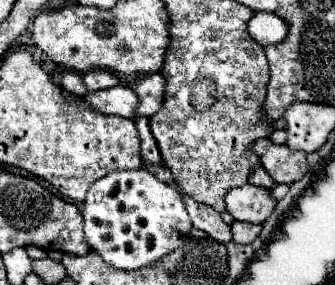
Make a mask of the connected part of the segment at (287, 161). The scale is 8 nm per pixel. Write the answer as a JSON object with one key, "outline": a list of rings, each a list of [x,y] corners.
{"outline":[[[257,139],[253,149],[275,183],[293,183],[307,173],[307,157],[303,151],[291,151],[287,145],[275,145],[269,139]]]}

